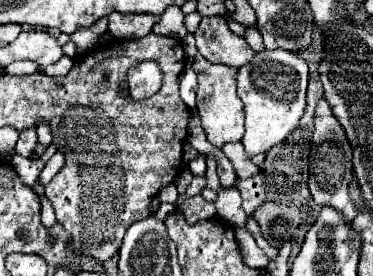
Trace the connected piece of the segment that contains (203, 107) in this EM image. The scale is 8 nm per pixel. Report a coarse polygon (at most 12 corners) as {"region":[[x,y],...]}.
{"region":[[199,52],[197,110],[207,140],[221,148],[243,138],[239,68]]}

